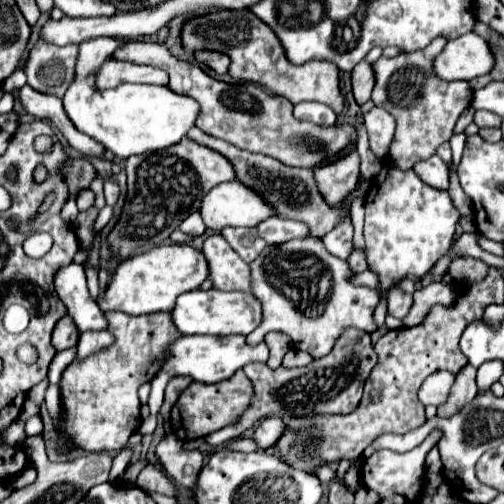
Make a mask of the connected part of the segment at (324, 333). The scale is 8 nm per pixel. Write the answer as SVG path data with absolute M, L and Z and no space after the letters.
M302 238L302 240L288 240L278 246L266 246L264 252L250 264L252 268L252 288L254 294L262 302L262 324L246 336L250 344L258 344L266 332L280 330L290 336L296 350L308 352L312 358L322 358L334 348L336 340L342 336L346 328L358 328L368 334L372 334L378 326L374 322L374 308L380 300L376 290L370 290L366 286L352 286L348 282L348 276L352 274L346 260L340 260L336 256L330 256L326 252L324 244L316 238Z

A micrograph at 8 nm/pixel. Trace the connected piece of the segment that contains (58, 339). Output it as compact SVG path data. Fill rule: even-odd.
M62 316L58 320L58 324L54 326L52 346L56 350L64 350L64 348L72 348L76 344L78 344L78 328L76 328L74 320L70 320L70 316Z

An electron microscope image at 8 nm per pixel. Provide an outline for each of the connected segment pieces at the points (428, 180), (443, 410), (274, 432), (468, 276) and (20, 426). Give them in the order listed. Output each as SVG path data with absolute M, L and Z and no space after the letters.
M436 154L428 160L414 164L414 172L424 184L438 190L448 190L448 164L444 164Z
M466 364L458 374L456 380L450 388L448 400L442 404L437 410L437 416L440 418L449 418L462 409L466 402L470 402L474 398L474 394L478 394L478 386L474 384L474 376L476 370L470 368L470 364Z
M268 416L268 418L264 418L264 420L258 424L258 428L256 428L254 434L252 434L252 440L256 442L256 446L258 446L260 450L266 450L268 446L272 446L272 444L282 436L284 430L286 430L286 426L284 426L284 422L282 422L280 418Z
M460 256L456 260L452 260L448 274L458 282L458 284L474 284L478 280L484 280L488 274L488 264L478 260L478 258L470 258L470 256Z
M16 420L8 430L6 430L6 442L12 446L20 446L22 440L26 440L26 432L24 432L24 422Z

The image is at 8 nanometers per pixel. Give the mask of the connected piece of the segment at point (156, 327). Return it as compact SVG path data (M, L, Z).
M106 312L104 316L108 320L108 330L114 330L114 344L84 360L74 358L60 380L62 420L58 432L62 442L56 450L62 454L72 450L120 452L142 424L138 388L154 378L166 354L166 346L182 336L166 312L144 316Z

